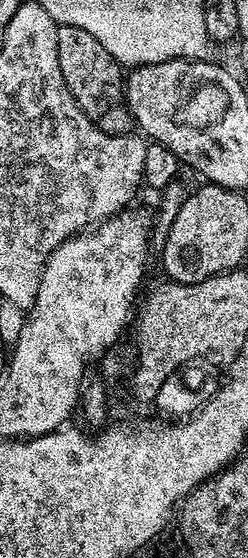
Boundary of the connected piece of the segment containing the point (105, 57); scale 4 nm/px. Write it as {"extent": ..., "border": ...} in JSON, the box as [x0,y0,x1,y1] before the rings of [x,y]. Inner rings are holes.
{"extent":[55,24,135,135],"border":[[[58,24],[55,46],[59,46],[59,70],[63,70],[63,82],[67,82],[67,90],[71,90],[79,110],[107,134],[130,135],[135,125],[129,105],[125,103],[126,77],[123,75],[122,65],[98,40],[91,38],[87,30],[79,30],[79,26]]]}

